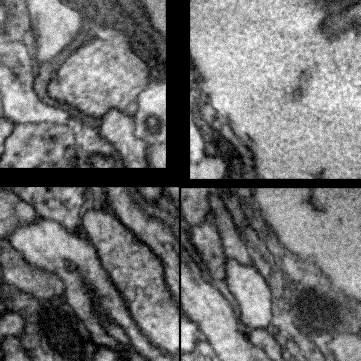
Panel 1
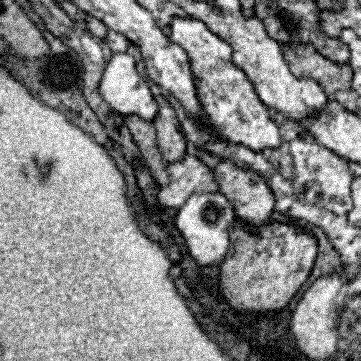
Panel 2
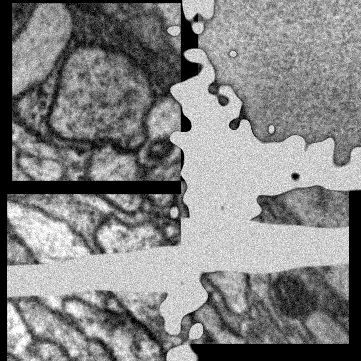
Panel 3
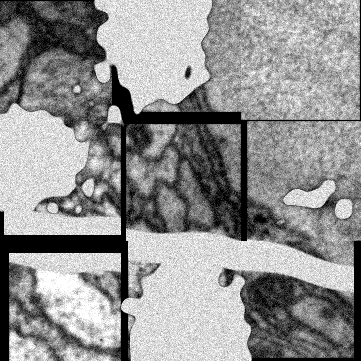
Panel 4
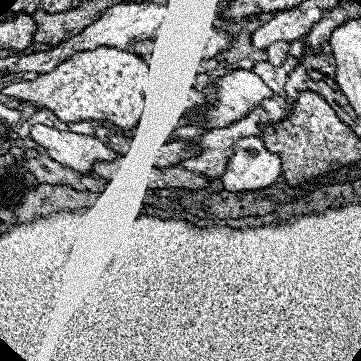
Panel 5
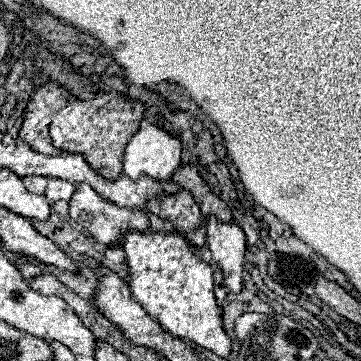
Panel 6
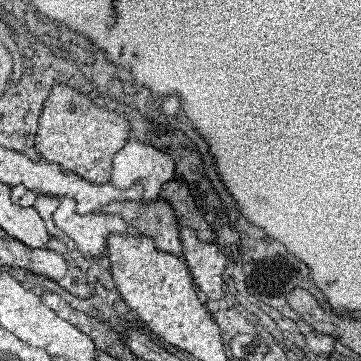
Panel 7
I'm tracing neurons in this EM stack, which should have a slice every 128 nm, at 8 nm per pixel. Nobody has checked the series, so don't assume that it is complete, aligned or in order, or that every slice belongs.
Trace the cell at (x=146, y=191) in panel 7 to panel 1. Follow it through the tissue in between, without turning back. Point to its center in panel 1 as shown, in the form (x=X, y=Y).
(x=156, y=123)

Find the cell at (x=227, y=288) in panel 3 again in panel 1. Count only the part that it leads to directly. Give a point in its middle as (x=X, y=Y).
(x=248, y=286)

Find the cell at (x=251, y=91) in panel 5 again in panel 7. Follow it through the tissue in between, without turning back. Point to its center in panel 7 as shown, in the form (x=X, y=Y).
(x=89, y=232)

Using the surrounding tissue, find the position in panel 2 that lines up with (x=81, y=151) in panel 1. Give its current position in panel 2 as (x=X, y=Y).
(x=275, y=193)

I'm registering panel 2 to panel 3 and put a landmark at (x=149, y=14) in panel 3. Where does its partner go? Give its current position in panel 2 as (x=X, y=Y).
(x=212, y=338)

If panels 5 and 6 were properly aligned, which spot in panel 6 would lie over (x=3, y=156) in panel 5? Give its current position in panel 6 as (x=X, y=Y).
(x=283, y=297)

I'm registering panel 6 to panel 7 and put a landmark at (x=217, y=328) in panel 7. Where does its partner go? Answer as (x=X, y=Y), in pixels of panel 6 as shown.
(x=230, y=319)

